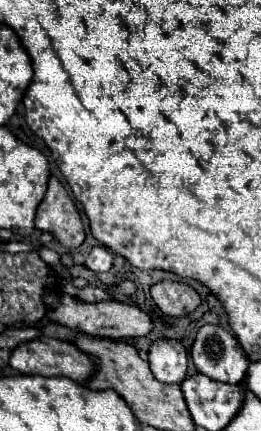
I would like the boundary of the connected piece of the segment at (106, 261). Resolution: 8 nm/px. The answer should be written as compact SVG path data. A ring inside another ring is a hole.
M102 246L92 248L92 252L86 258L84 266L92 272L108 272L112 268L112 254L108 254L106 248L102 248Z

